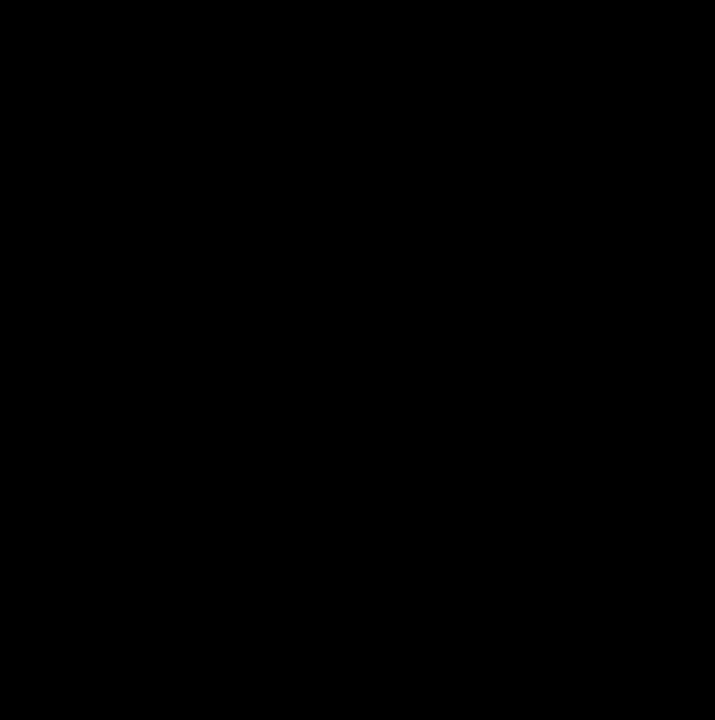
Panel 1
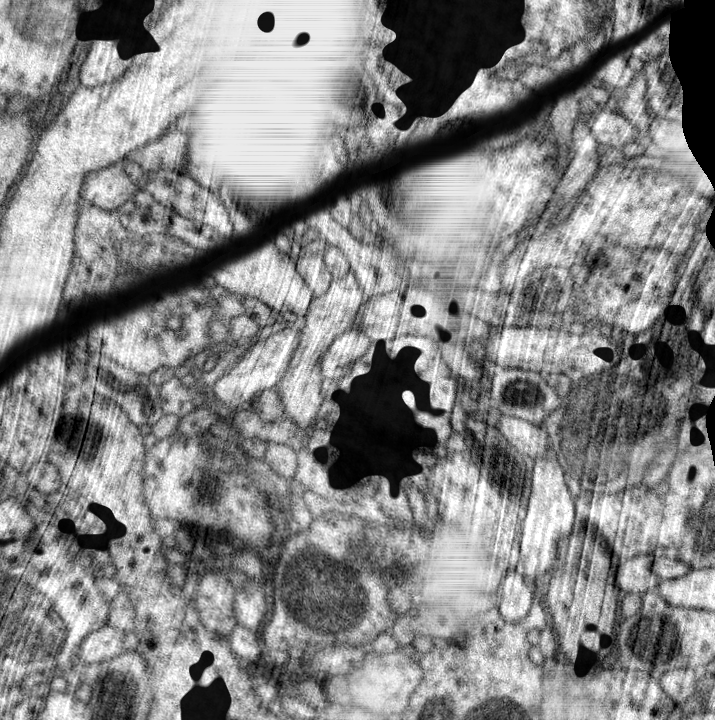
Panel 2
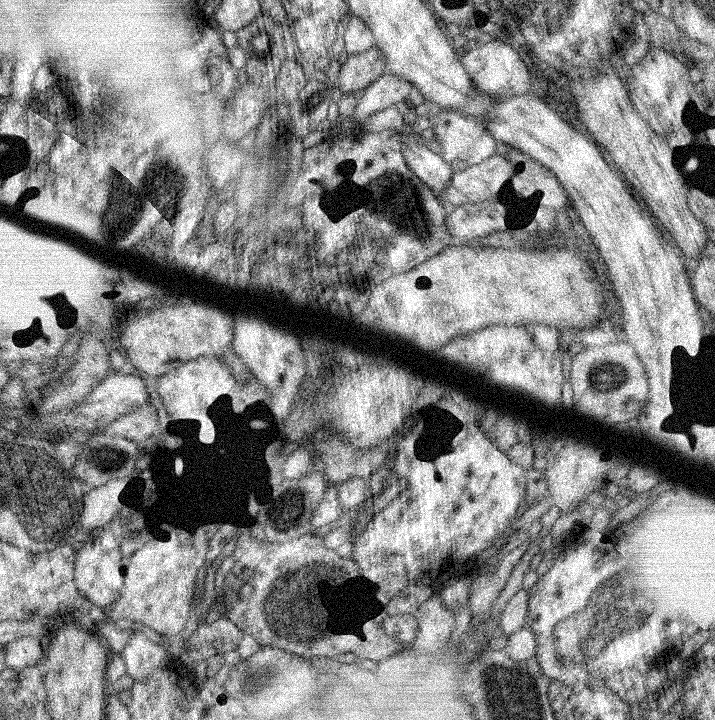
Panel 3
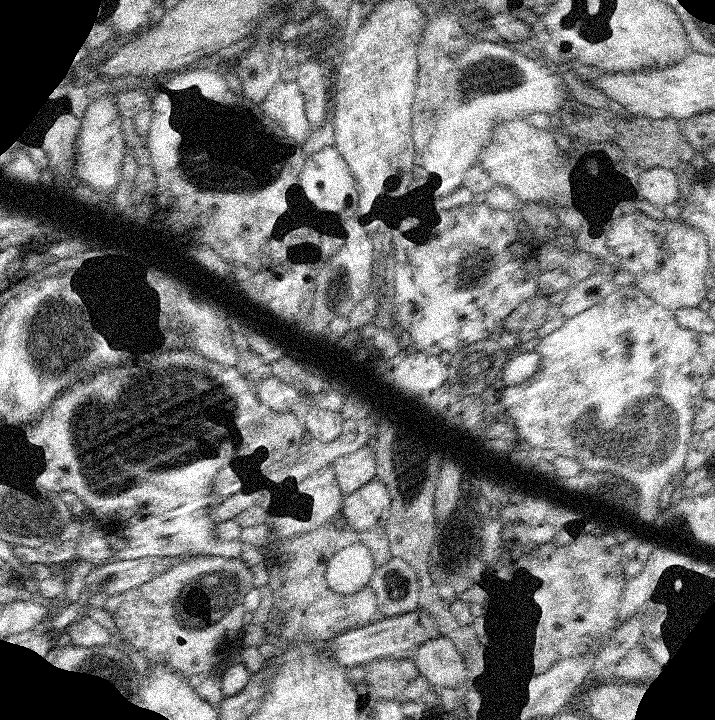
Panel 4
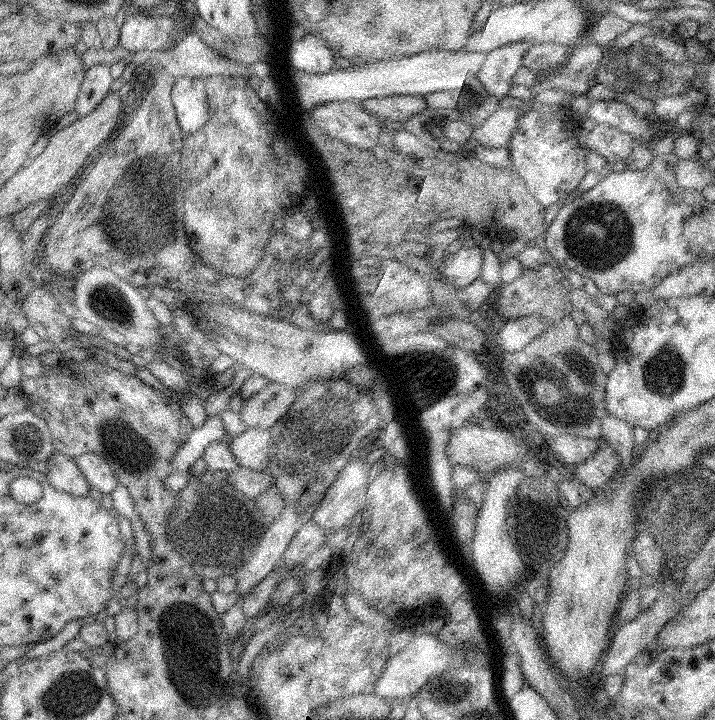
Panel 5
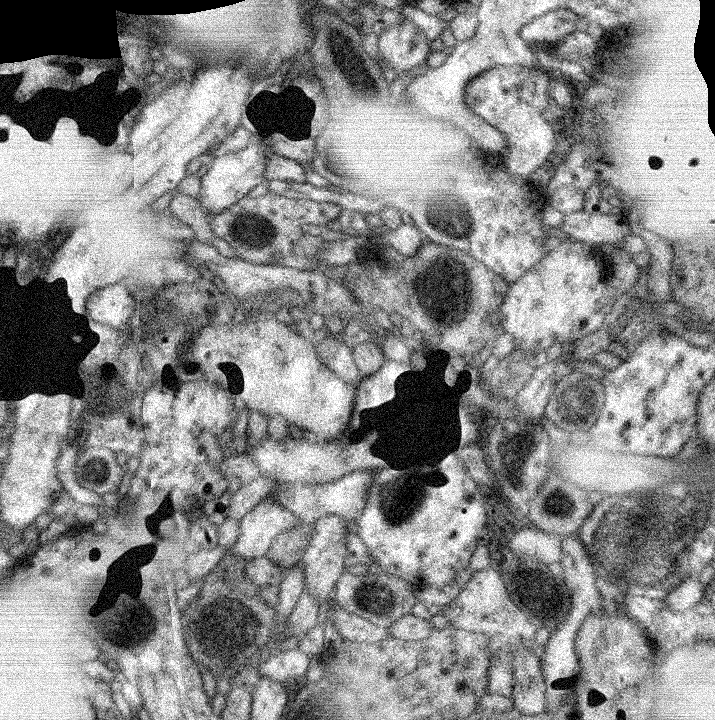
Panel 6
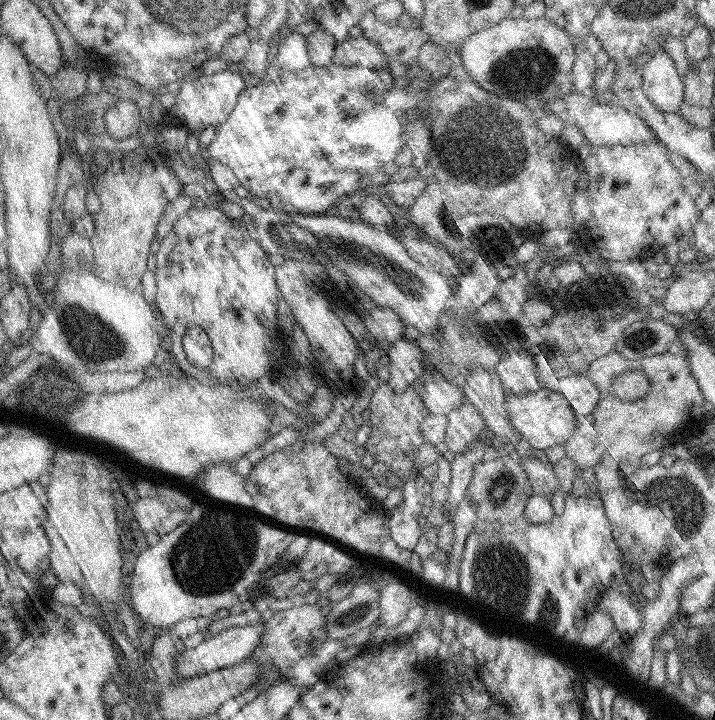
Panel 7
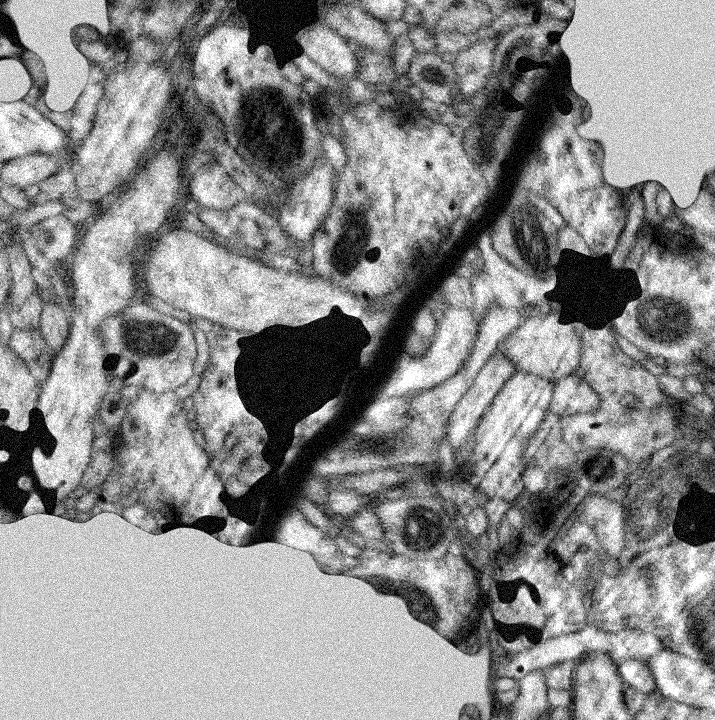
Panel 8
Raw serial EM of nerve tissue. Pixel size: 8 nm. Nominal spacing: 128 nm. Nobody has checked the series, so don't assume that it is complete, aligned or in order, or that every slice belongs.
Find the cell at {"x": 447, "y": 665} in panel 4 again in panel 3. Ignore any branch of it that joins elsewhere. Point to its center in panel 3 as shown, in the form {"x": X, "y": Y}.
{"x": 101, "y": 506}

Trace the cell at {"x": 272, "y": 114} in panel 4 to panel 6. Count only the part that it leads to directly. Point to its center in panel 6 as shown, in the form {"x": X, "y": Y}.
{"x": 116, "y": 305}

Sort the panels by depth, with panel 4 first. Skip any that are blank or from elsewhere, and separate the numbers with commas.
4, 7, 8, 3, 2, 6, 5

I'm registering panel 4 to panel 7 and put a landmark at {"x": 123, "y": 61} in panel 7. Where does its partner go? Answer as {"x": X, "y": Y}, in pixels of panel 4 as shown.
{"x": 708, "y": 194}

